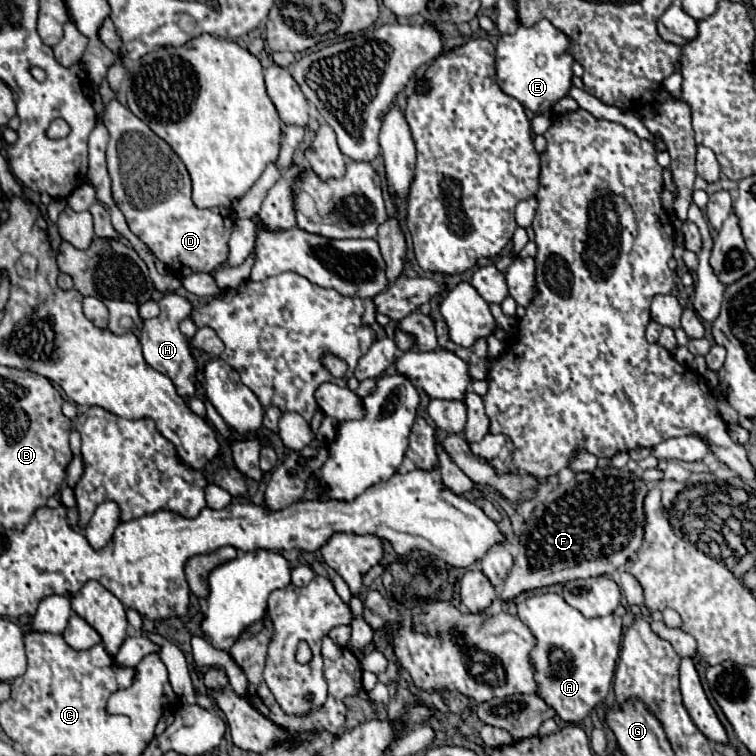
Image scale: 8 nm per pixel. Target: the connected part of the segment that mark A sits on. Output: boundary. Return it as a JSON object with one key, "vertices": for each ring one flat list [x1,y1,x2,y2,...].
{"vertices":[[533,593,517,603,517,617,531,629,537,645,529,653,537,695,565,723,581,723,609,693,623,627,621,617,605,615,587,619,557,593]]}

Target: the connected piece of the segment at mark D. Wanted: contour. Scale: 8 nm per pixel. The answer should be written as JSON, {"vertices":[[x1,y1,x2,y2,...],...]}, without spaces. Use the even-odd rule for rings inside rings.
{"vertices":[[119,99,107,103,103,123,109,131,107,169,113,201,125,215,129,229,155,253,169,273,179,279,189,273,213,273,227,261,231,231,219,207,199,209,191,199,191,177,175,151,135,117],[133,143,133,145,131,145],[133,147,133,153,131,149],[123,171,133,177,123,179]]}

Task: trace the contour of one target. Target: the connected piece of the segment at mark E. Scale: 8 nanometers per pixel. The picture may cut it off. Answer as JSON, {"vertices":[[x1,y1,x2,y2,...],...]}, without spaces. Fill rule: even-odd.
{"vertices":[[539,21,533,27,519,27,513,35,501,35,497,43,497,83,501,91,515,97,533,113,549,111,571,87,573,57,567,45,567,37,549,21],[539,55,545,55,545,67,537,65]]}

